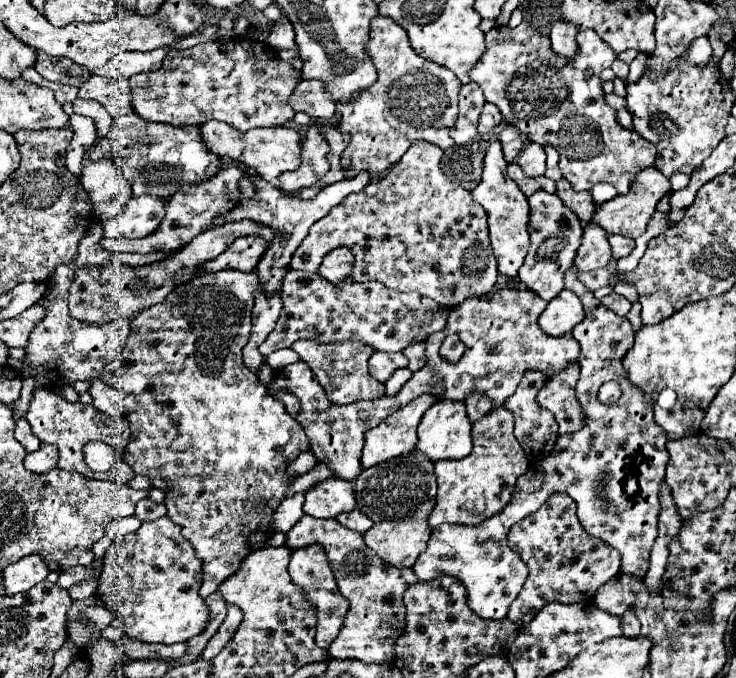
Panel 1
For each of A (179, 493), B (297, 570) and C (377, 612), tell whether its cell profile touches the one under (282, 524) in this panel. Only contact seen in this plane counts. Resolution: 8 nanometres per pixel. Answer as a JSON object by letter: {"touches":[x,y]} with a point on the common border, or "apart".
{"A":{"touches":[273,513]},"B":"apart","C":{"touches":[294,522]}}

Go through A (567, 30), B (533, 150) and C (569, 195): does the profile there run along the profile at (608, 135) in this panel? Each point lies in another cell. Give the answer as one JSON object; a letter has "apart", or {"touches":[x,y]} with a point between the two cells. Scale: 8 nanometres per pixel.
{"A":{"touches":[563,56]},"B":{"touches":[535,142]},"C":{"touches":[573,188]}}

